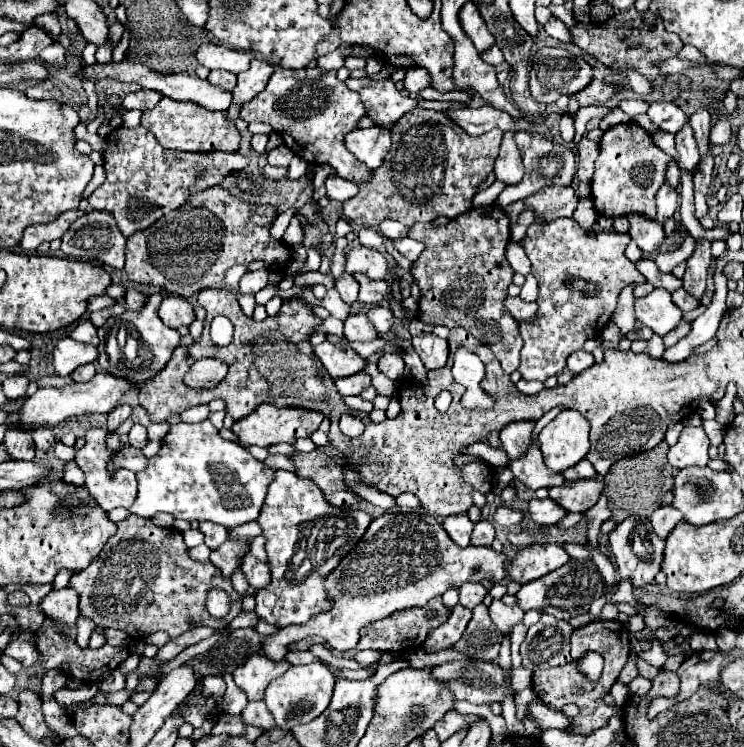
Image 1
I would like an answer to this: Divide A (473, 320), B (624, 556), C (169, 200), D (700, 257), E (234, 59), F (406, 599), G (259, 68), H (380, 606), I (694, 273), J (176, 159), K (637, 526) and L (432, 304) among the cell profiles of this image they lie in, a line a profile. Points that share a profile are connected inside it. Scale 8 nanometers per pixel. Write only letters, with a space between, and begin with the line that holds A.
A L
B K
C J
D I
E
F H
G

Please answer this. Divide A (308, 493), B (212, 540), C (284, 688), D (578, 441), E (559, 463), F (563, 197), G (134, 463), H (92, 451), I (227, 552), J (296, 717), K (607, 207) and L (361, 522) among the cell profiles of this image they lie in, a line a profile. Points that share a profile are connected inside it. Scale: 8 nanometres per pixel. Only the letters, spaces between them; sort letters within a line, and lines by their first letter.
A L
B
C J
D E
F
G
H
I
K

